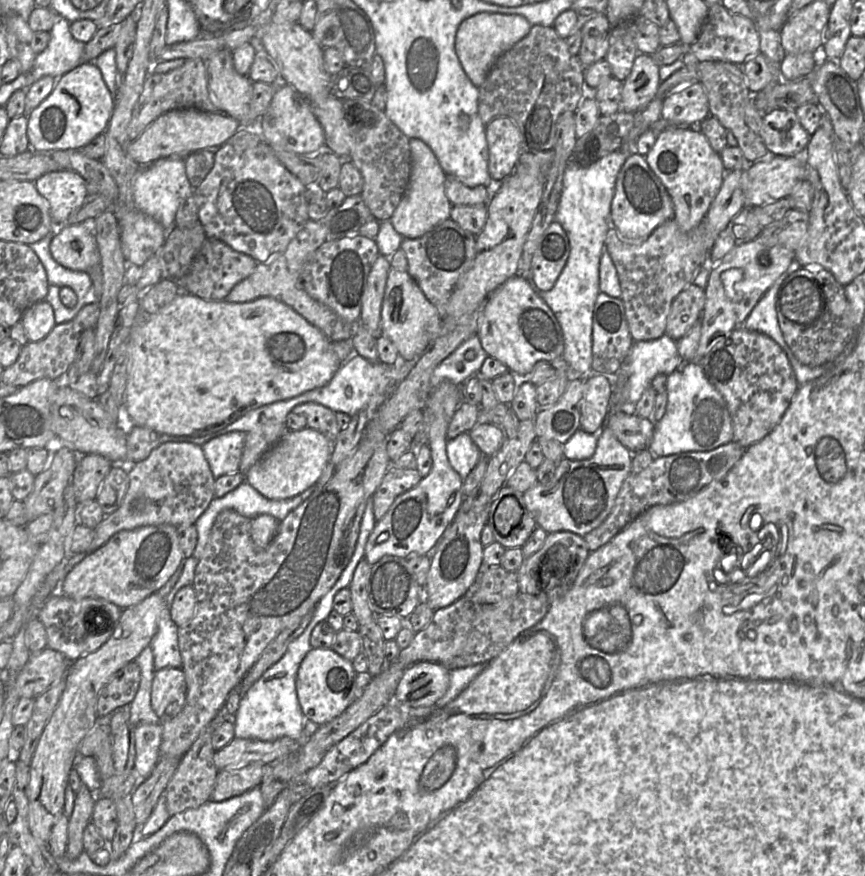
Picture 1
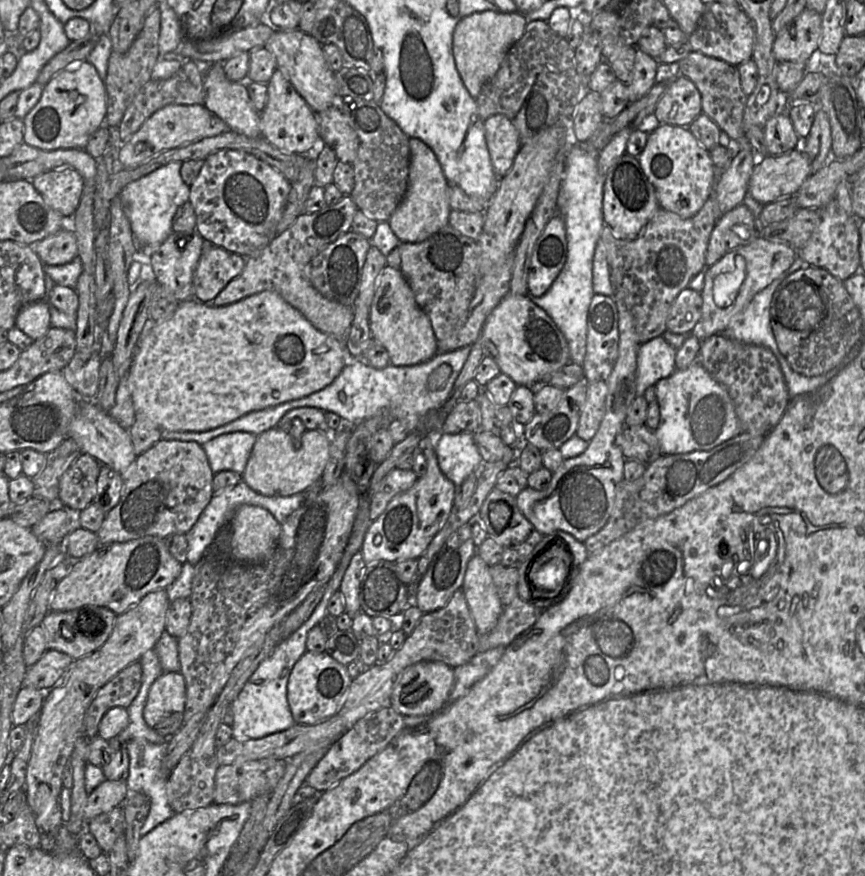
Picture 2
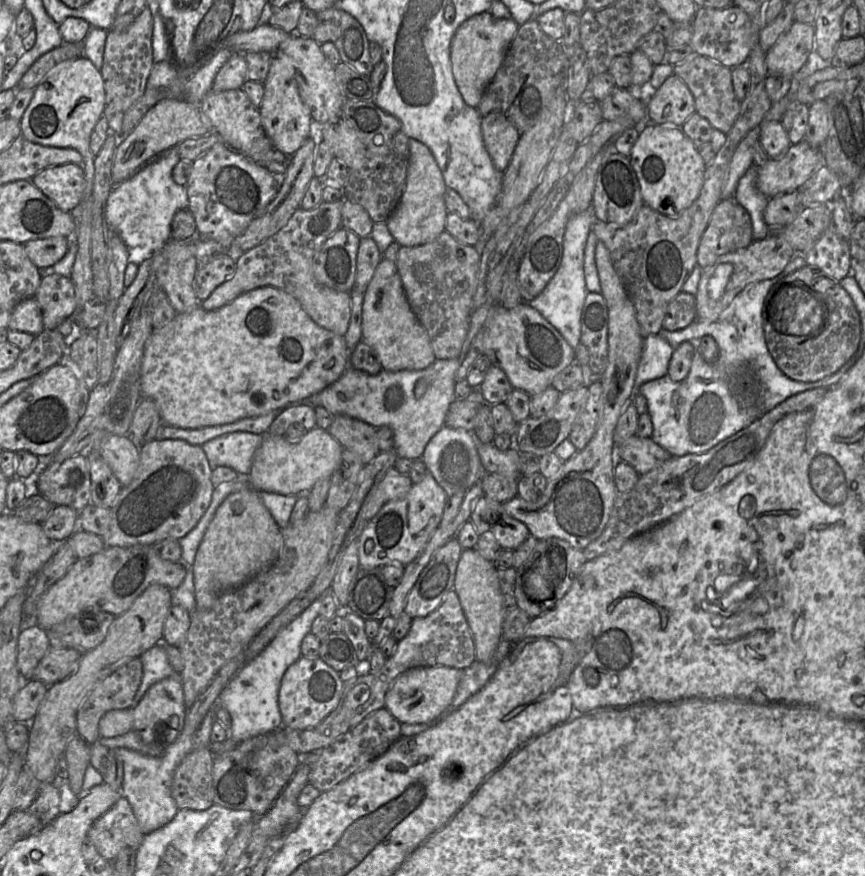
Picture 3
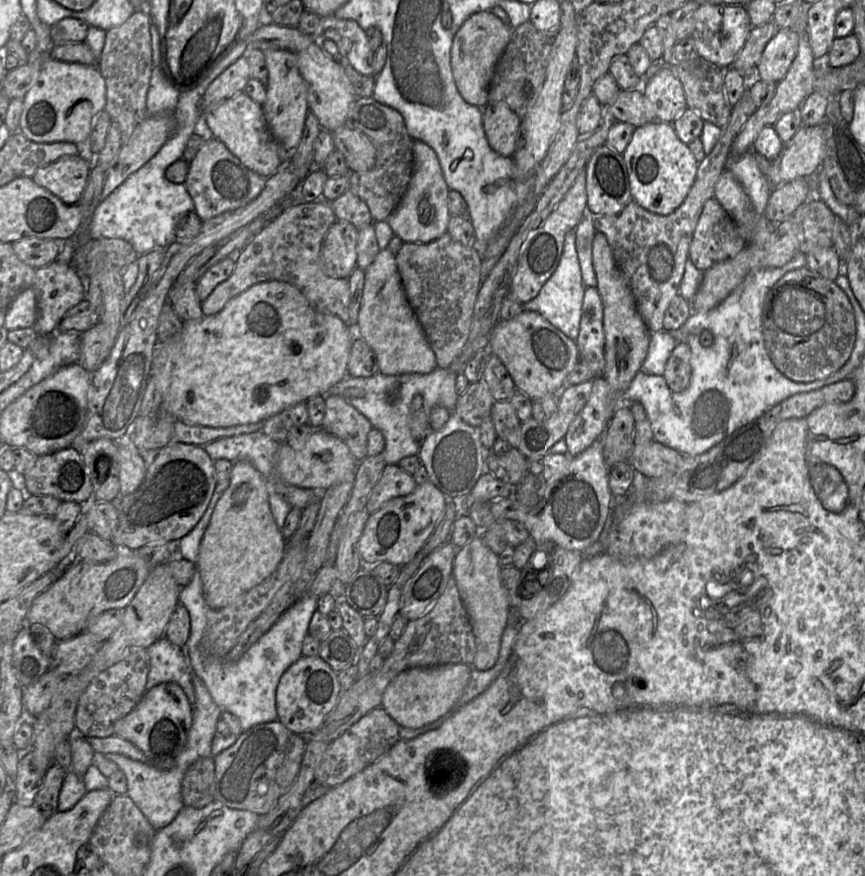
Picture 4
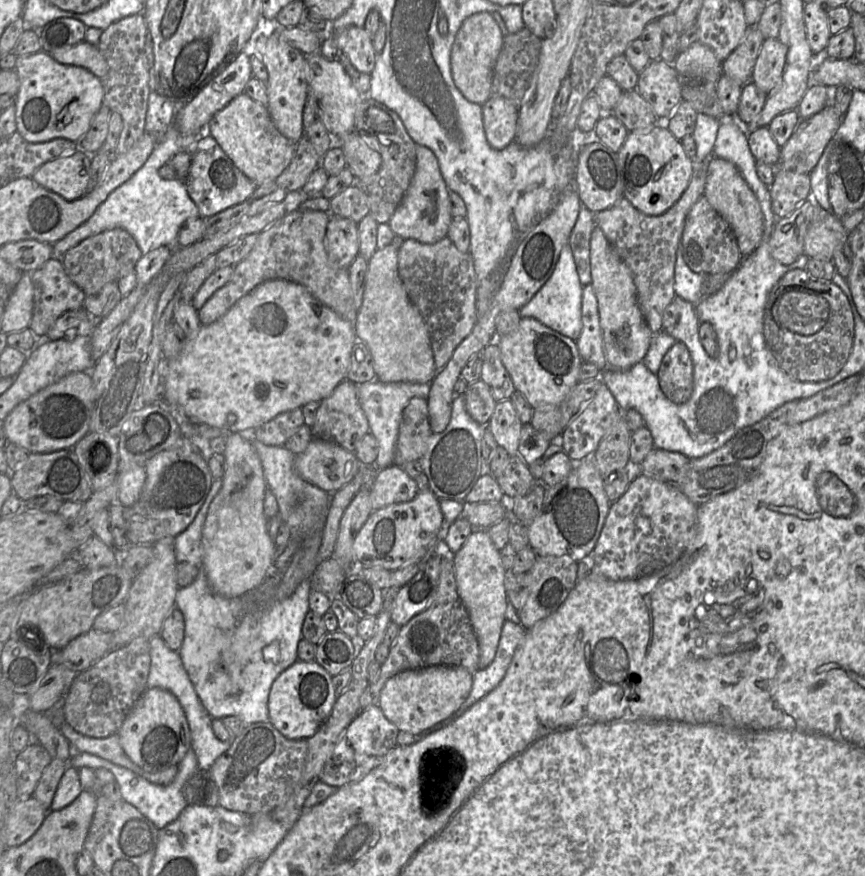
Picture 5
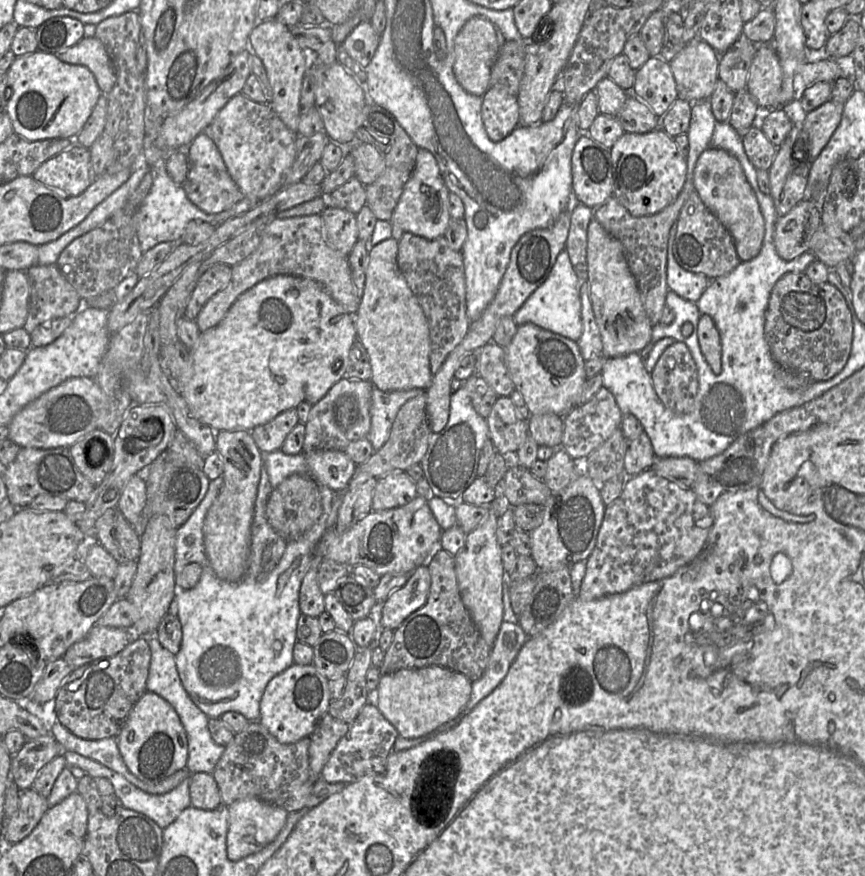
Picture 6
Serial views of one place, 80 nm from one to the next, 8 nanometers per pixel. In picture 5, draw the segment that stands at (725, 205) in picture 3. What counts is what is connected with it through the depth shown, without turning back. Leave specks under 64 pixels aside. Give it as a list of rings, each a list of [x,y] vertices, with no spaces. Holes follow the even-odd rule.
[[[703,196],[692,206],[685,219],[678,250],[687,266],[702,275],[731,274],[745,258],[728,222]]]

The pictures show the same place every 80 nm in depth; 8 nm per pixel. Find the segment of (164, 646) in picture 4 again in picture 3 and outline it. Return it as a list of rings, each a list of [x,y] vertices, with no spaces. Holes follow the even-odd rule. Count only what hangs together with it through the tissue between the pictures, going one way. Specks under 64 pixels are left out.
[[[161,643],[145,651],[140,656],[140,660],[143,666],[142,682],[130,708],[137,706],[144,694],[153,684],[171,676],[179,677],[179,675],[181,675],[177,674],[172,668],[166,650]]]

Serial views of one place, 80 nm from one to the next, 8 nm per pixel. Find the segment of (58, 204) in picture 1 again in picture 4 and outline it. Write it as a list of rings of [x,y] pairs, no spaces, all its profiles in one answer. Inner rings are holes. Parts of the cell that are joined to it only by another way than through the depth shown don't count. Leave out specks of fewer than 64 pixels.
[[[80,155],[65,156],[36,170],[32,179],[65,204],[80,202],[87,185],[90,164]]]

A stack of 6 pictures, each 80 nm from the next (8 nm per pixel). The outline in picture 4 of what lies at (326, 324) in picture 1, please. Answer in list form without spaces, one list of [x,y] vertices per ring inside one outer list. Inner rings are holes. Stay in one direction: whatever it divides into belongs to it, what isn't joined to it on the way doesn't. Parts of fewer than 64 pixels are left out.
[[[331,202],[289,204],[270,221],[239,253],[231,276],[219,284],[201,302],[203,316],[220,312],[225,304],[250,287],[268,281],[282,281],[295,286],[317,312],[331,314],[349,323],[349,282],[331,278],[321,267],[320,249],[329,228],[337,221]]]

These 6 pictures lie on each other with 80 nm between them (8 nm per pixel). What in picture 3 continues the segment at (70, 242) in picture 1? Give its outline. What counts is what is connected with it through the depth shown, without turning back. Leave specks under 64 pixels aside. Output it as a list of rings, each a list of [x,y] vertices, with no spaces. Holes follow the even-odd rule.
[[[64,236],[30,240],[24,244],[29,259],[41,270],[48,269],[67,253],[69,238]]]

